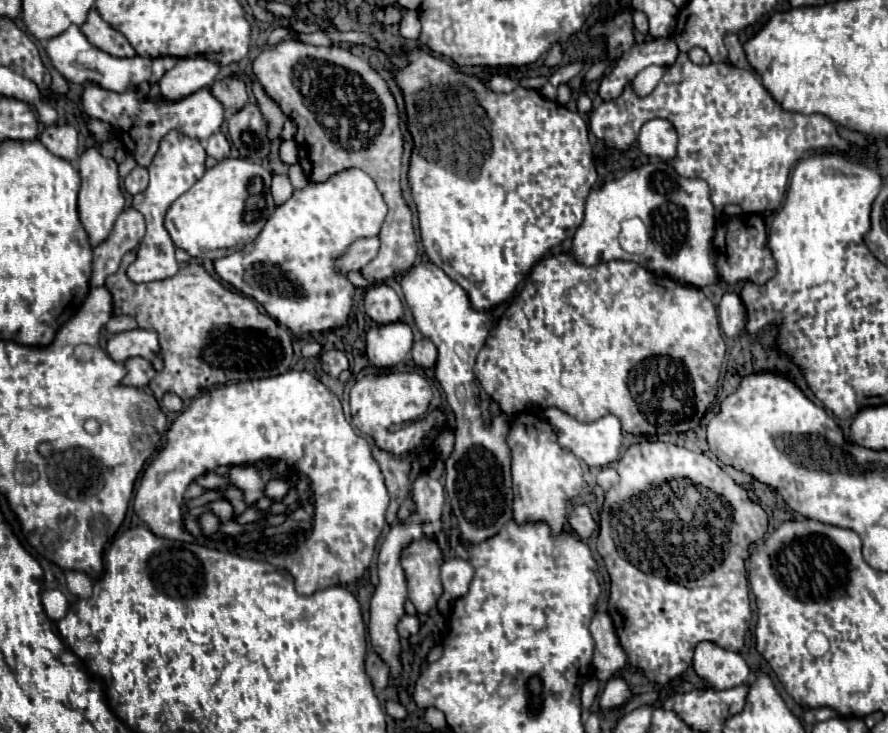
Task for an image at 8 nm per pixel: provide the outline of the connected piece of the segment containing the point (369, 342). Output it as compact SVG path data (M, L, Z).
M406 322L380 324L366 334L366 356L378 368L390 368L404 360L412 348L412 330Z

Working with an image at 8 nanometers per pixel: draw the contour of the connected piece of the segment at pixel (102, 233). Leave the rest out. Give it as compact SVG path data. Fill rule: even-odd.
M90 148L80 156L80 178L82 178L82 186L78 194L78 216L88 234L90 246L96 248L108 238L118 214L124 210L124 196L120 192L118 164L112 158L106 160L96 148Z

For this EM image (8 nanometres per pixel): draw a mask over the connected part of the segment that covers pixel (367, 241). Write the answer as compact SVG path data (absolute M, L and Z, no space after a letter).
M360 238L354 244L350 244L350 248L342 256L336 258L334 268L338 274L360 270L376 256L376 252L378 252L378 238Z

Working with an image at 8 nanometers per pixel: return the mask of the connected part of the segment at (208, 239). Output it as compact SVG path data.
M224 158L208 168L204 176L182 196L178 196L164 216L174 246L192 258L218 258L218 250L240 250L250 244L274 212L270 194L272 174L256 162Z

